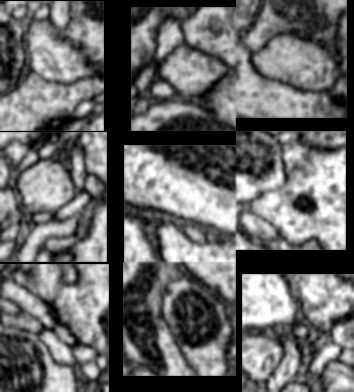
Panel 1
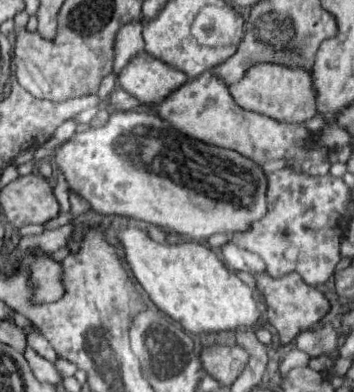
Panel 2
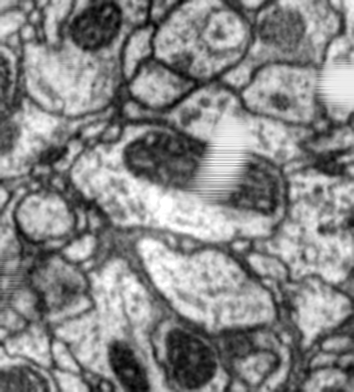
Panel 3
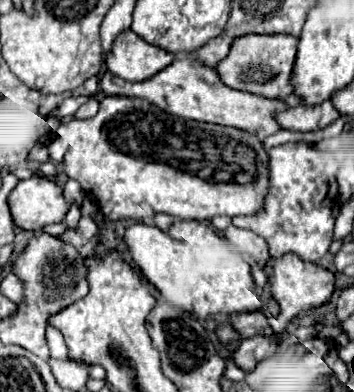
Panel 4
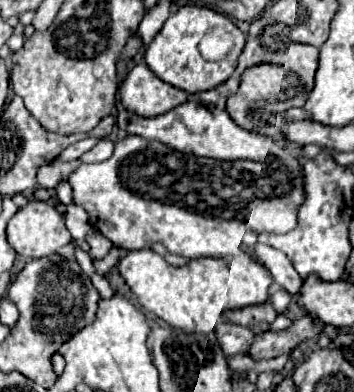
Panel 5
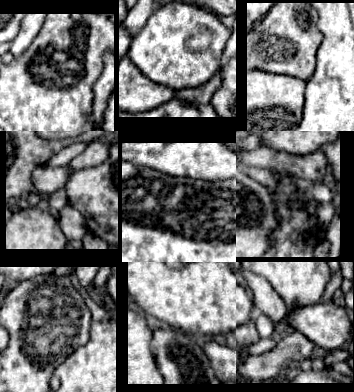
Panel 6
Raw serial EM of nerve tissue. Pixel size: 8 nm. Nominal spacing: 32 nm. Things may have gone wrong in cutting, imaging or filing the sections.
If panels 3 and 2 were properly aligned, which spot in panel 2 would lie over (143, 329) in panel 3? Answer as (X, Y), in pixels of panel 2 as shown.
(120, 320)

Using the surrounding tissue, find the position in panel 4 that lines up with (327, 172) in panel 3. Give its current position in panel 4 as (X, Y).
(306, 146)

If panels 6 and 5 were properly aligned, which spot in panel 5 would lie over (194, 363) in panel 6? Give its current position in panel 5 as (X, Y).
(189, 360)

